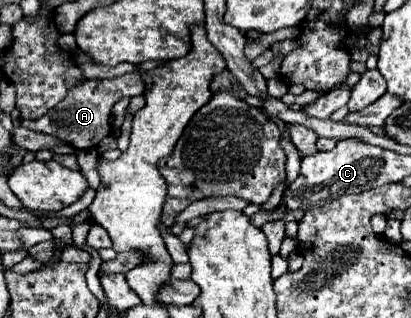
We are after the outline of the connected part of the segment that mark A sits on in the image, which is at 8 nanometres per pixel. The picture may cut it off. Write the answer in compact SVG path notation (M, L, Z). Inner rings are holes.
M129 72L129 74L117 76L113 80L81 80L79 86L73 86L69 90L69 94L53 110L49 110L43 118L21 120L21 126L35 130L35 132L51 134L57 140L71 144L79 150L91 150L91 148L97 148L105 136L111 134L109 114L111 114L113 104L119 102L121 98L139 96L143 92L145 92L145 82L139 72Z

